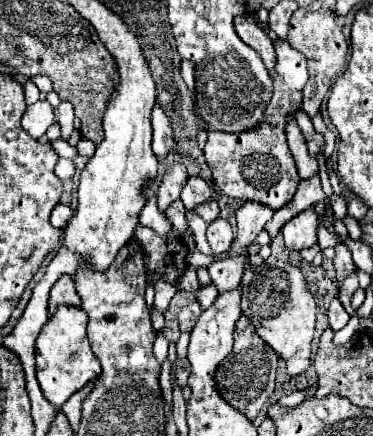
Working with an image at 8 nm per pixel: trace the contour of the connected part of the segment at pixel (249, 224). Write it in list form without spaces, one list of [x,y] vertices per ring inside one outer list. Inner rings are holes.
[[[252,200],[244,202],[242,208],[236,212],[236,222],[238,222],[238,232],[234,238],[234,244],[226,252],[228,258],[238,258],[242,254],[248,254],[248,246],[256,240],[256,236],[262,232],[264,224],[272,218],[274,210],[266,208],[264,204],[256,204]]]

